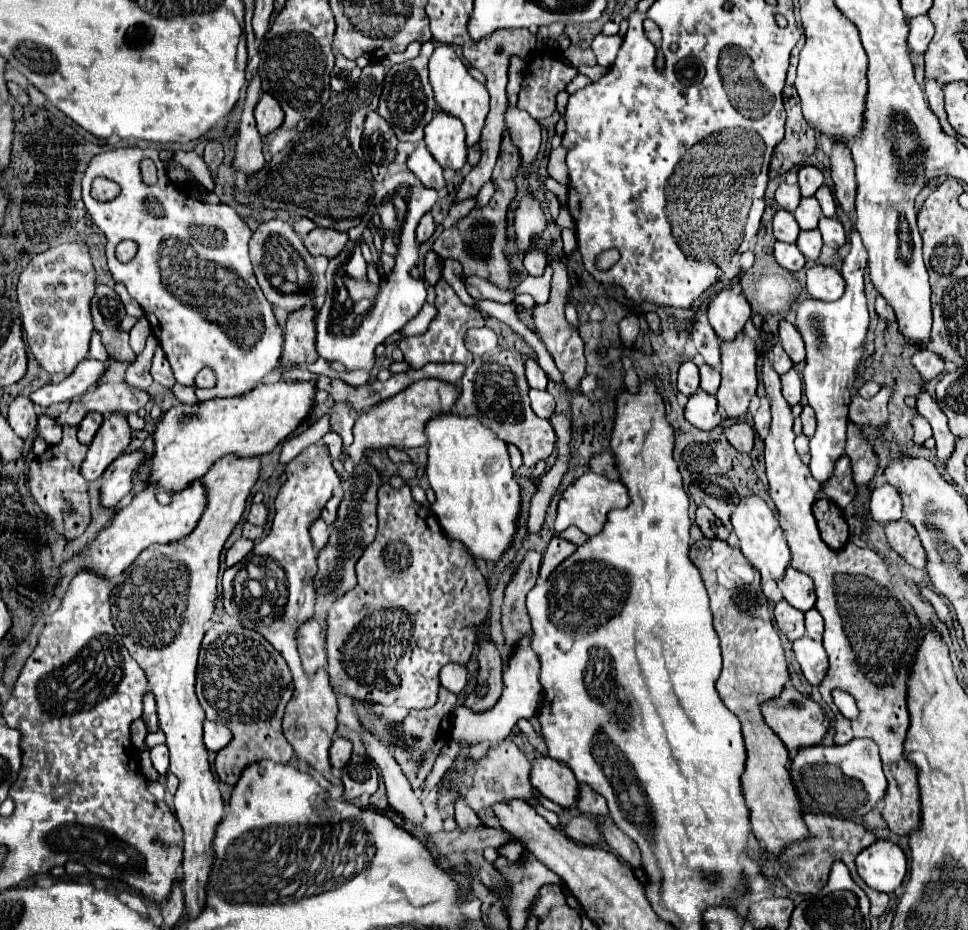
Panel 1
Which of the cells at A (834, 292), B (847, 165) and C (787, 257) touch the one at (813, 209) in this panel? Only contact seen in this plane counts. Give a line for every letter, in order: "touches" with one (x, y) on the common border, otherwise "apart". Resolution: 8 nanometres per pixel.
A: apart
B: apart
C: apart

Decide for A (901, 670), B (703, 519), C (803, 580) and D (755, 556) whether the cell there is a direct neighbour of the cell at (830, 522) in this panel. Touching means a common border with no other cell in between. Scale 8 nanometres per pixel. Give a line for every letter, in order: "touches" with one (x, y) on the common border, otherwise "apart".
A: touches (819, 530)
B: apart
C: apart
D: apart

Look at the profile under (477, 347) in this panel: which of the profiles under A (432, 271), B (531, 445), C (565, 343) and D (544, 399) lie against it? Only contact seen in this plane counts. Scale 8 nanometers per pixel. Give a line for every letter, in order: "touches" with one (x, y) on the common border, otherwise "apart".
A: apart
B: touches (486, 353)
C: apart
D: apart

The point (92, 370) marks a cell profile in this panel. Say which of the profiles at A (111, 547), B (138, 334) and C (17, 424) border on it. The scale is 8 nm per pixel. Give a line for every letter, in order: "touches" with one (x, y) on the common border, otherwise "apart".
A: apart
B: apart
C: touches (31, 400)

